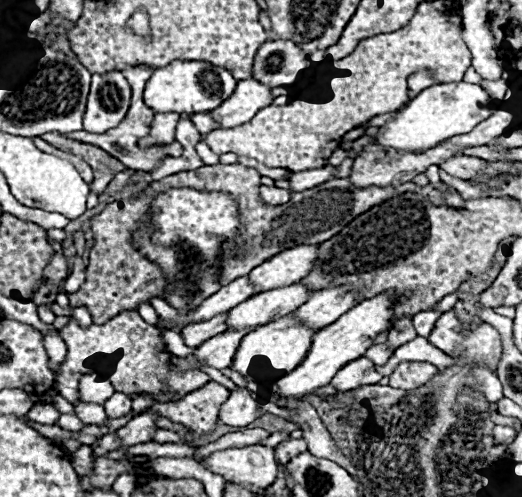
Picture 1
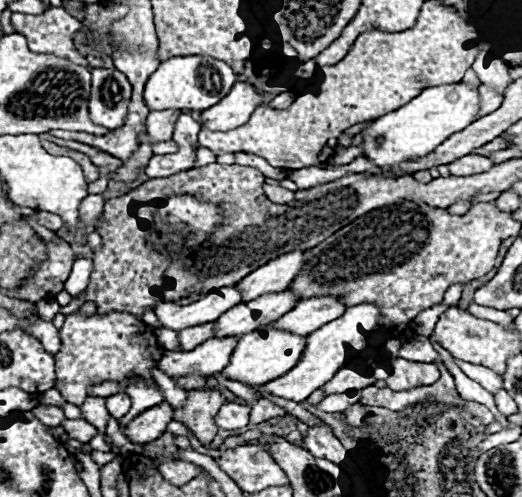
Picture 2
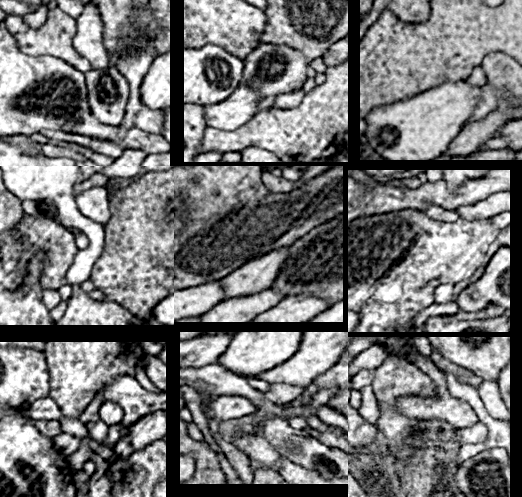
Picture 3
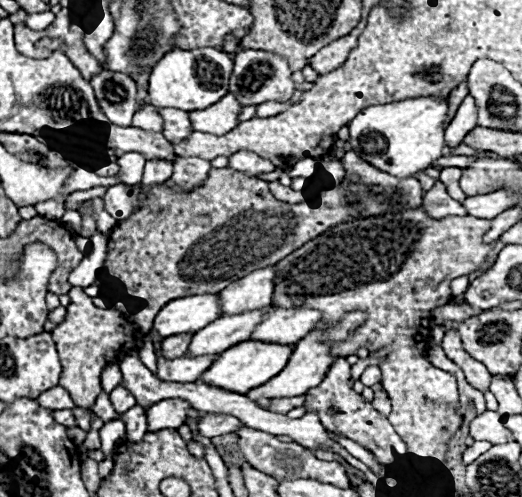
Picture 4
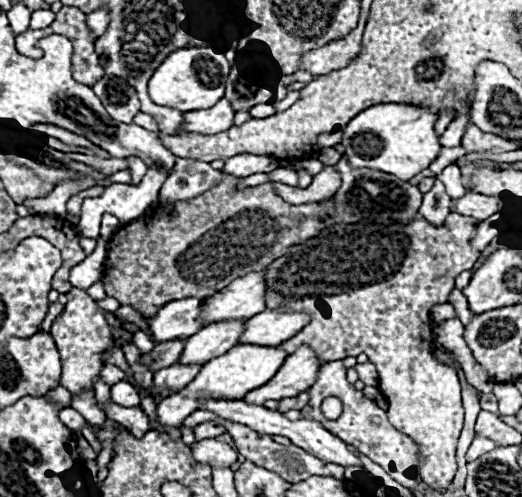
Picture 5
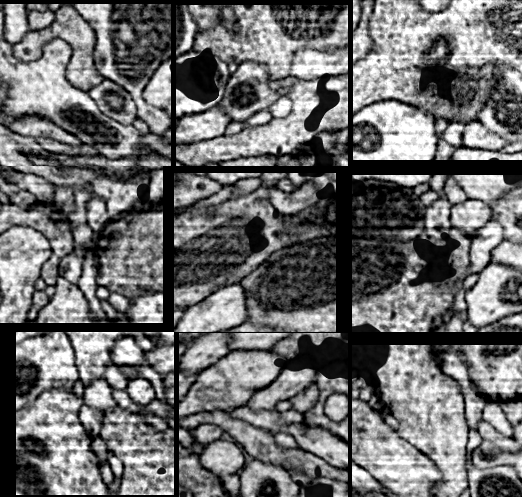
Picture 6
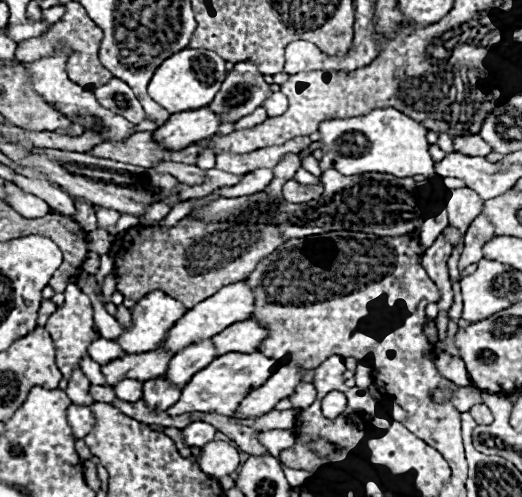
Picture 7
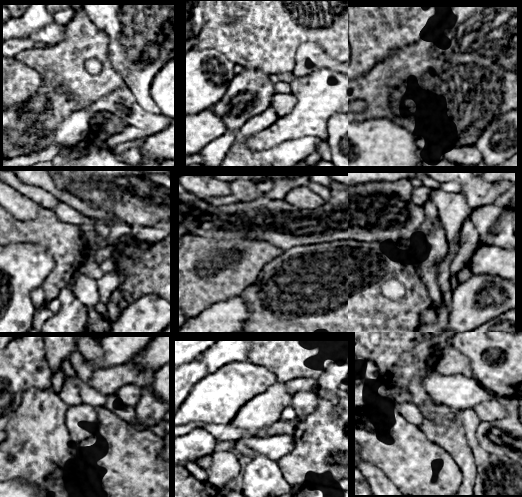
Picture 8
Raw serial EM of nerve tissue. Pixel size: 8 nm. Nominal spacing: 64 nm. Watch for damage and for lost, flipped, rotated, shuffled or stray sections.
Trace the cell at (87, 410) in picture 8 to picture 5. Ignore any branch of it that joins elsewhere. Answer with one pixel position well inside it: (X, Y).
(72, 419)

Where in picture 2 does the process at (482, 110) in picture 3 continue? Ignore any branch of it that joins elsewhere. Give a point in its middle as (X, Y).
(491, 99)

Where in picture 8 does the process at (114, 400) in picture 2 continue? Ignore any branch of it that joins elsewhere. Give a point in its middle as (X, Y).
(129, 394)

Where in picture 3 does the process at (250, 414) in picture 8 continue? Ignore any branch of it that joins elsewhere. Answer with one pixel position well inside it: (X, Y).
(324, 340)

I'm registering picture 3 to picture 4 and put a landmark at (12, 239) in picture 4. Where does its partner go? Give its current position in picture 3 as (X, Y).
(12, 232)

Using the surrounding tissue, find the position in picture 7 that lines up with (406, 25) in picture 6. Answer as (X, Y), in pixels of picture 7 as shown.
(402, 31)

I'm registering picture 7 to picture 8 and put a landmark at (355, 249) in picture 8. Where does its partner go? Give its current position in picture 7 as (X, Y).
(362, 242)

